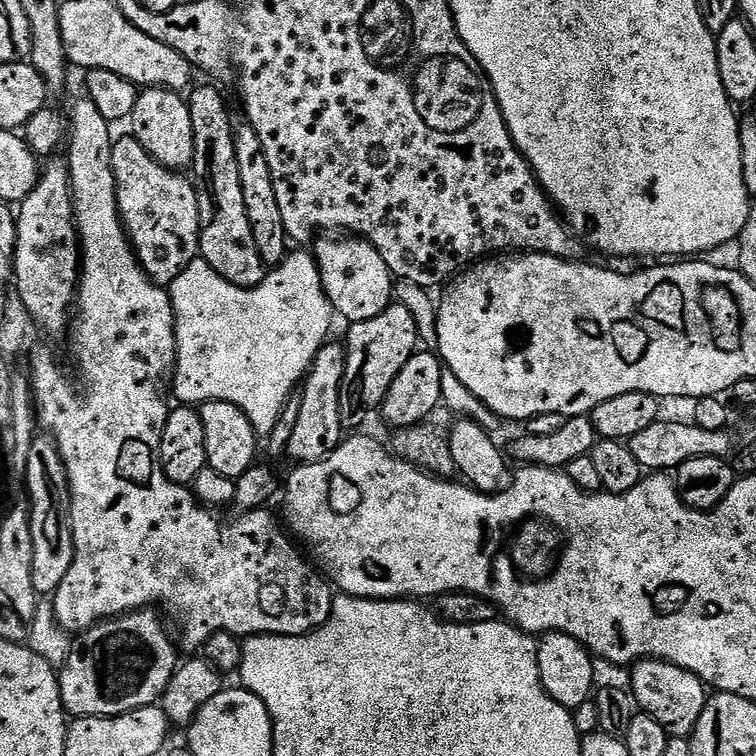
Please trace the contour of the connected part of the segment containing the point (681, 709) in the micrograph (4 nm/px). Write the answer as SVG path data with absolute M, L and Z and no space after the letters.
M655 658L637 660L631 665L630 672L632 672L630 692L635 703L647 715L662 722L669 736L691 737L698 718L702 718L704 705L708 702L709 693L706 691L704 681L682 666L671 664L669 660Z

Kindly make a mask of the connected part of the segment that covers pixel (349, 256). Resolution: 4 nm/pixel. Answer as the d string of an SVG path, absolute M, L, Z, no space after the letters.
M324 238L328 240L317 239L315 241L314 255L316 265L320 267L320 277L322 278L322 286L326 290L326 298L332 303L332 311L337 317L345 316L349 325L358 322L366 322L370 318L378 318L378 314L385 312L389 304L393 303L392 284L394 285L394 277L390 269L386 266L386 262L382 258L382 254L378 254L378 250L370 241L363 238Z

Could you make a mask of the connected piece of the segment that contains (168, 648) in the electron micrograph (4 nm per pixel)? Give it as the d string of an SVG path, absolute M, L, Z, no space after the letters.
M137 610L114 616L81 632L71 641L68 657L58 668L60 697L69 717L121 716L139 708L151 708L163 697L178 667L177 645L164 633L165 621L156 610Z

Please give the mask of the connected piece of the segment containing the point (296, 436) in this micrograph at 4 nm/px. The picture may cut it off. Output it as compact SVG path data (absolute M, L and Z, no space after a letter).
M326 342L320 347L298 392L301 409L286 453L287 459L296 460L292 462L297 465L313 464L329 456L346 432L340 413L340 387L346 368L345 345L332 343Z

